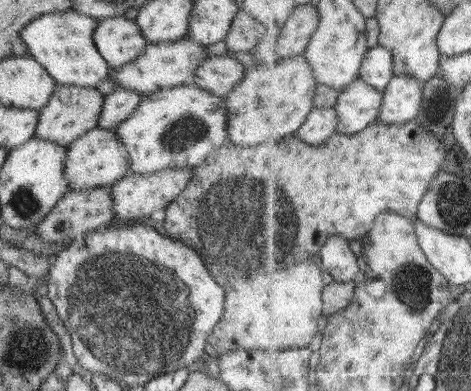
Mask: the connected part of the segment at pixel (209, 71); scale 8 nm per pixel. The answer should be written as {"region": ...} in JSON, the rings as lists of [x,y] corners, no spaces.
{"region":[[[212,55],[196,68],[191,82],[212,95],[225,97],[249,69],[247,64],[240,63],[232,56]]]}

